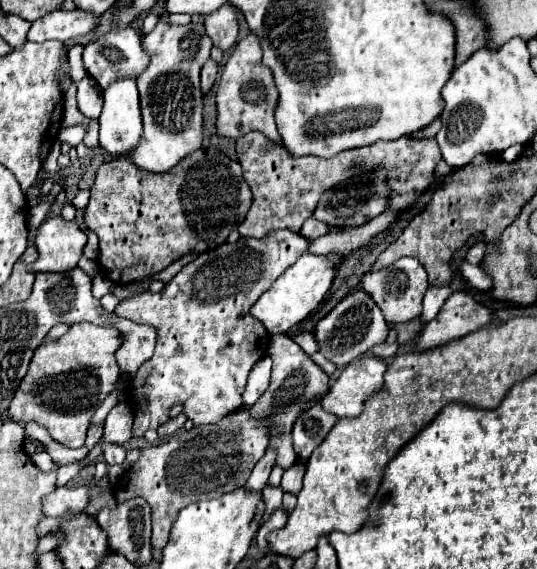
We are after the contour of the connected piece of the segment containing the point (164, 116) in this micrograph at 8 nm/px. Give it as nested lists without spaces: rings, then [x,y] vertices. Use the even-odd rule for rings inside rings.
[[[158,21],[158,25],[146,35],[144,49],[152,55],[152,63],[136,79],[144,135],[140,147],[136,147],[130,159],[150,173],[164,173],[176,167],[188,153],[202,147],[200,69],[210,57],[212,39],[208,37],[204,23],[170,25],[168,21]]]

